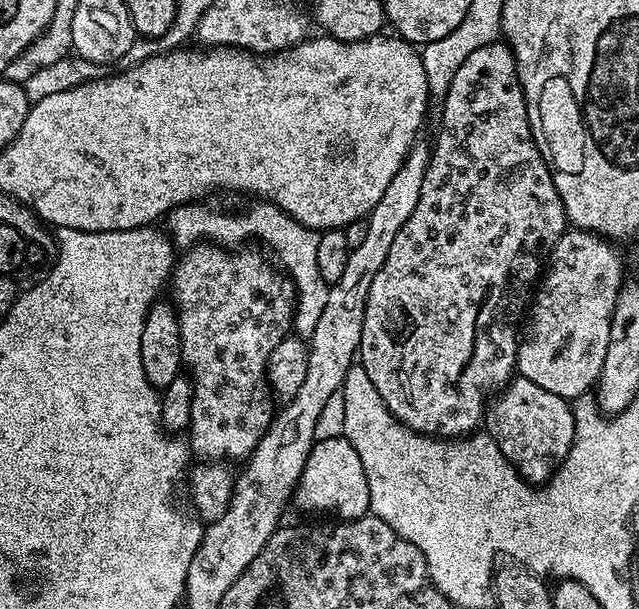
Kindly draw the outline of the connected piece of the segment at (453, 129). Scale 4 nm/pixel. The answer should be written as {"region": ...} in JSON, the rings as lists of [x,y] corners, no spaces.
{"region":[[[505,42],[486,43],[480,49],[476,49],[476,53],[471,53],[464,60],[464,65],[456,69],[456,77],[452,77],[452,85],[445,99],[441,100],[440,107],[442,124],[438,127],[438,140],[433,140],[432,143],[430,168],[424,173],[424,185],[420,185],[420,201],[416,201],[412,217],[408,217],[408,221],[400,225],[400,233],[396,233],[396,241],[392,241],[392,249],[388,249],[388,257],[384,257],[384,265],[380,265],[380,273],[376,273],[372,281],[372,289],[368,289],[358,355],[362,367],[368,373],[368,381],[372,381],[384,405],[403,425],[420,435],[432,435],[453,441],[475,434],[483,426],[488,400],[495,393],[501,392],[515,374],[518,362],[520,313],[522,311],[523,314],[527,308],[532,288],[543,270],[544,260],[560,241],[562,234],[568,230],[568,220],[560,193],[550,176],[550,167],[544,161],[538,146],[534,144],[532,129],[528,125],[528,109],[524,101],[522,82],[518,80],[514,52]]]}

